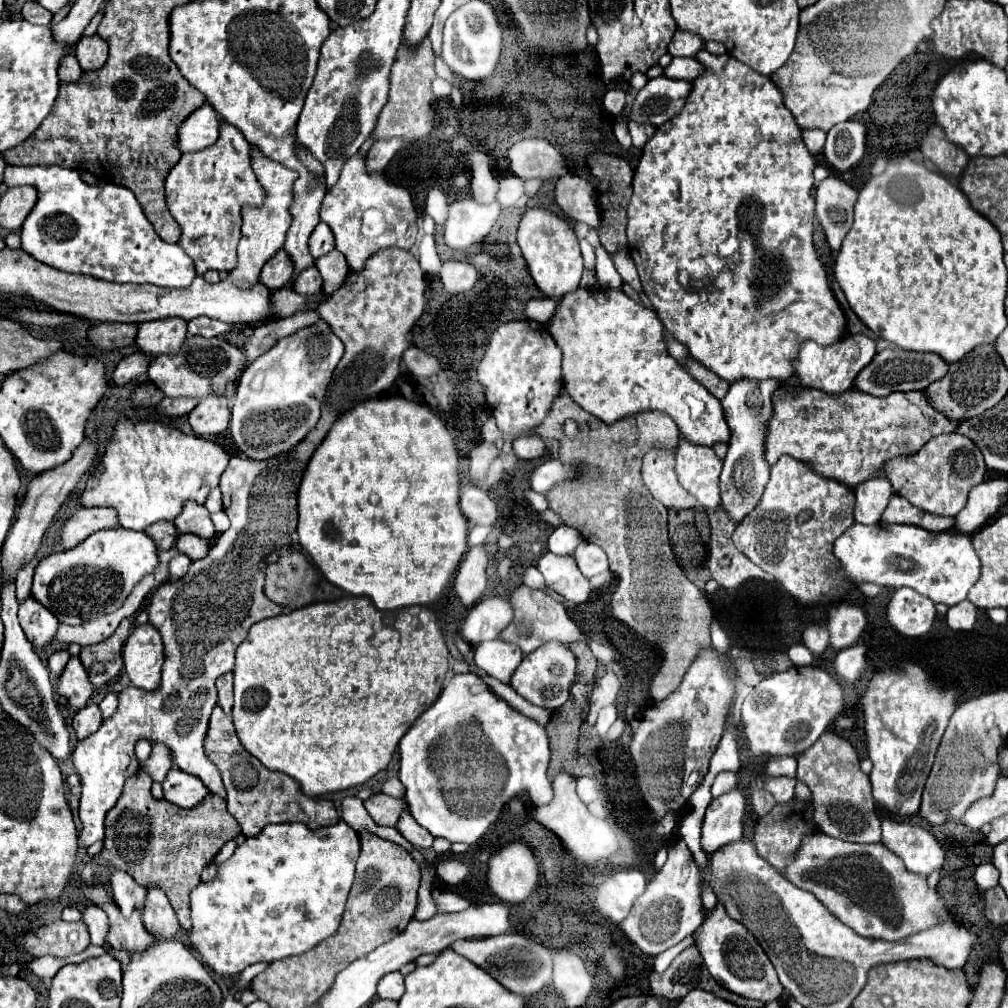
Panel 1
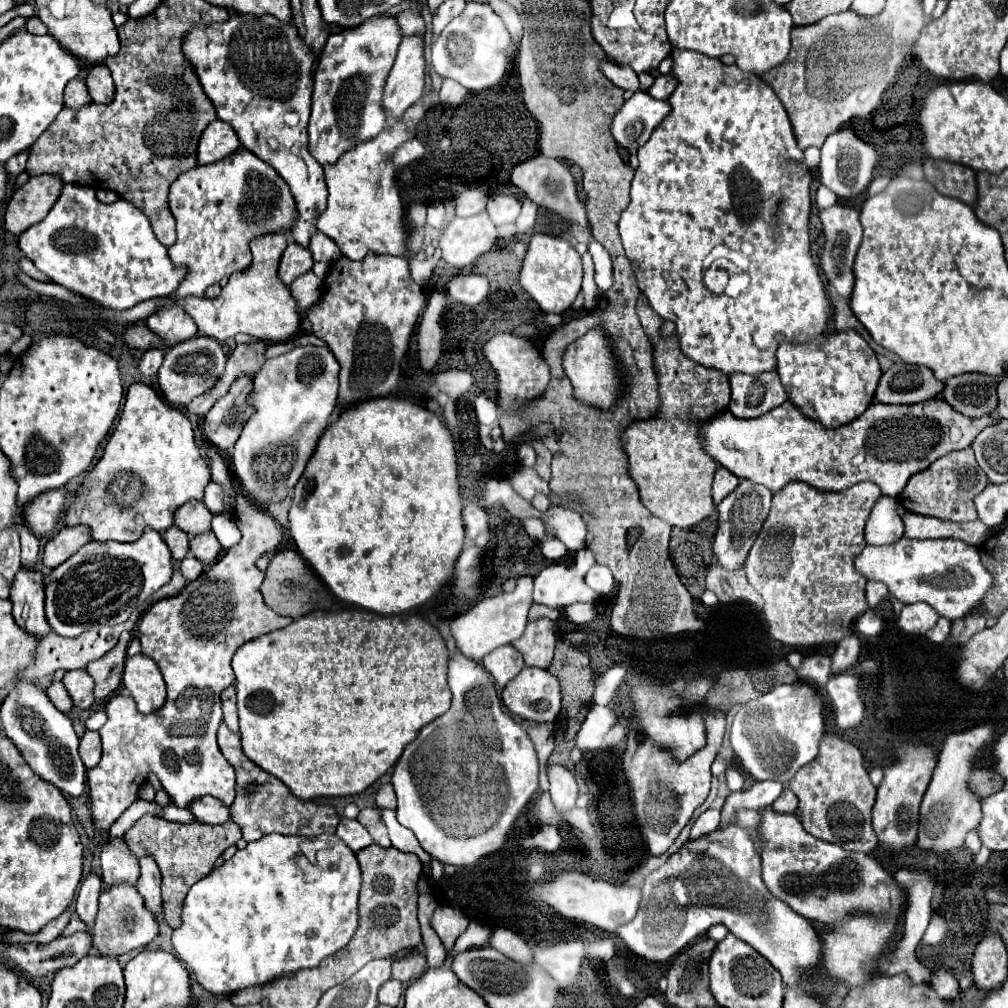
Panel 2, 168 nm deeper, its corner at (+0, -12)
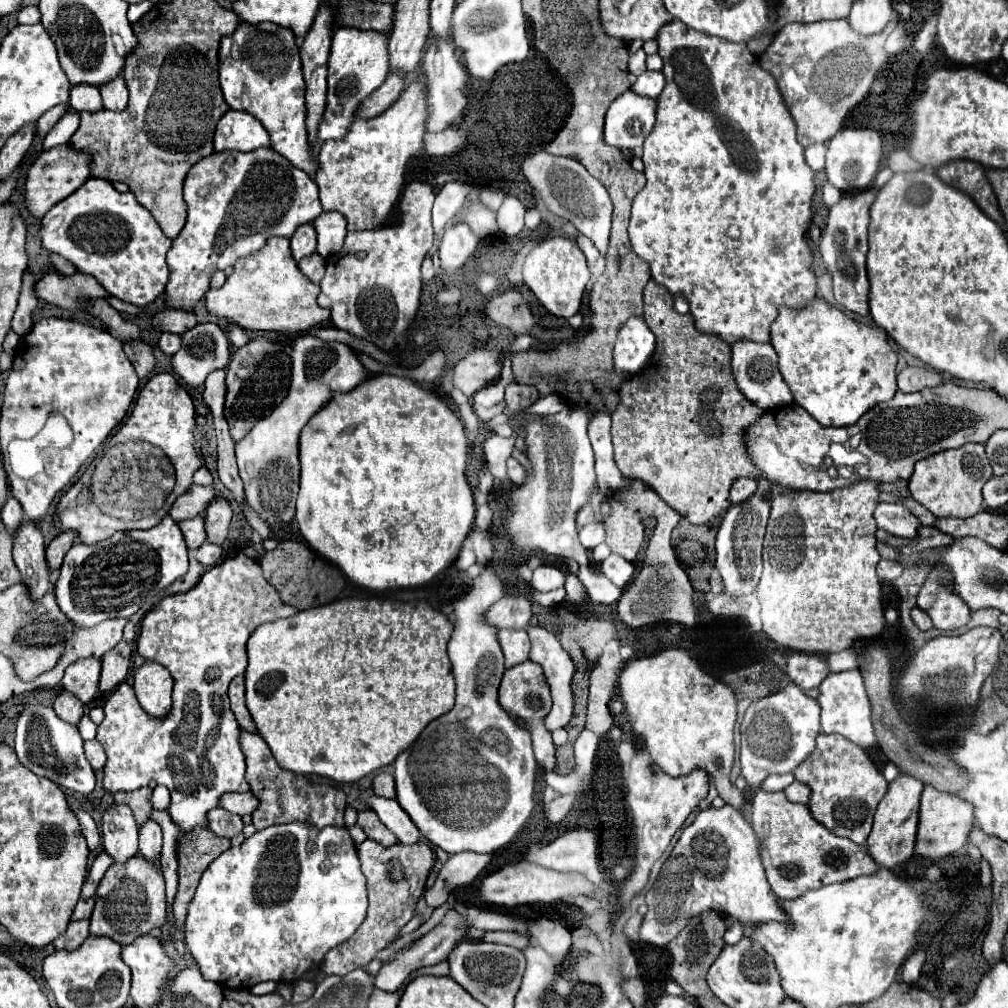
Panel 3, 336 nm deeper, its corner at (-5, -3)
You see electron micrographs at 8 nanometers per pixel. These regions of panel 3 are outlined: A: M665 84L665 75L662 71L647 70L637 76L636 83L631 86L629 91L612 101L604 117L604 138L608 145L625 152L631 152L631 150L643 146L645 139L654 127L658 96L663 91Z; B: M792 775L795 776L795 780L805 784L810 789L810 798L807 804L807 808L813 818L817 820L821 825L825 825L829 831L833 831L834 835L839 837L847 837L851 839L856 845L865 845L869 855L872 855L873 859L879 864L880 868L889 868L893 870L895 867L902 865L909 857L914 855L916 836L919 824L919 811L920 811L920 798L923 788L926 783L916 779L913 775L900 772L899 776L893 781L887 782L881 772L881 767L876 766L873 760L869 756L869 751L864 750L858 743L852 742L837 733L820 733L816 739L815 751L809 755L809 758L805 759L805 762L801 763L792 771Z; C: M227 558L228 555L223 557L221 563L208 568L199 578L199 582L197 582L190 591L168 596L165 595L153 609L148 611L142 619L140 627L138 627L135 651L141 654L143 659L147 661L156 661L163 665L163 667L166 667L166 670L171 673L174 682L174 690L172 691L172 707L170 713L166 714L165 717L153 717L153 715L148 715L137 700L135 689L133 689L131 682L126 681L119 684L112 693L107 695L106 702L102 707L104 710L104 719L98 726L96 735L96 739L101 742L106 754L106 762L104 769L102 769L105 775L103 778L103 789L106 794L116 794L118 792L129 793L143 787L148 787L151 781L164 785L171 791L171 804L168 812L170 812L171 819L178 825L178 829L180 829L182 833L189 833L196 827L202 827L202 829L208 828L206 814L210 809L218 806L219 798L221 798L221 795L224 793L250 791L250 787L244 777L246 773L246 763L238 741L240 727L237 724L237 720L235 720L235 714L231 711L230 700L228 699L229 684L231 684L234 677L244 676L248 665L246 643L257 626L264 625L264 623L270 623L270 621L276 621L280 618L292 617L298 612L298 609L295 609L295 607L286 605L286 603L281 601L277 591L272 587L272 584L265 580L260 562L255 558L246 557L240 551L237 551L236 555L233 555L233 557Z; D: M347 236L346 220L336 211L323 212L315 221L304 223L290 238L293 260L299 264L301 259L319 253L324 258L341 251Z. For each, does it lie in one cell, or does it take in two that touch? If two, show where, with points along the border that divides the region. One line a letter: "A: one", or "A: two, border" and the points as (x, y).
A: two, border (630, 89), (643, 96), (657, 98)
B: two, border (888, 782), (886, 790), (874, 812), (871, 829), (865, 844)
C: one
D: two, border (311, 223), (316, 235), (316, 252)

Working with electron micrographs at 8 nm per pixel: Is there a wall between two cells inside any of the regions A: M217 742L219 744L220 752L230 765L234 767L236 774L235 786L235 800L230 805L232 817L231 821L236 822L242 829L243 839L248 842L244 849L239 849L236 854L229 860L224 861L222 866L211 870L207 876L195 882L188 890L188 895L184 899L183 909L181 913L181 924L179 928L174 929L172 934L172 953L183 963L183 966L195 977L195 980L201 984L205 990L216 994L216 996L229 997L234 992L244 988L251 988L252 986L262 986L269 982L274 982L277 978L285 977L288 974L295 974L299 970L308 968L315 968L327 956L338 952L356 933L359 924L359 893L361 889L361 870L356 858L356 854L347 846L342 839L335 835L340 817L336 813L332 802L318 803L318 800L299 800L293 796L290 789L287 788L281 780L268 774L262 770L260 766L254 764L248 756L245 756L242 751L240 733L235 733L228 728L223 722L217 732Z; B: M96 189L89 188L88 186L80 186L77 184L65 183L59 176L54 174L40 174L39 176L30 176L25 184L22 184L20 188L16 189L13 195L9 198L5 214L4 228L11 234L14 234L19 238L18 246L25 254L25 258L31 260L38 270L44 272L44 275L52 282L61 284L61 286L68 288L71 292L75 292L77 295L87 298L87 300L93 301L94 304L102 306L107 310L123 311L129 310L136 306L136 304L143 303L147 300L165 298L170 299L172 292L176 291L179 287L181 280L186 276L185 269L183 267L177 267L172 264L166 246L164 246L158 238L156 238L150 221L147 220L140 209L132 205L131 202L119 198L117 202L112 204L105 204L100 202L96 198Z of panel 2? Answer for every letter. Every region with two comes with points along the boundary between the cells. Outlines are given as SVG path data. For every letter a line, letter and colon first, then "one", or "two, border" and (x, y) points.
A: two, border (334, 834), (320, 833), (313, 838), (308, 838), (304, 835), (272, 832), (248, 842)
B: two, border (65, 183), (57, 200), (47, 214), (36, 224), (25, 229), (18, 237)

